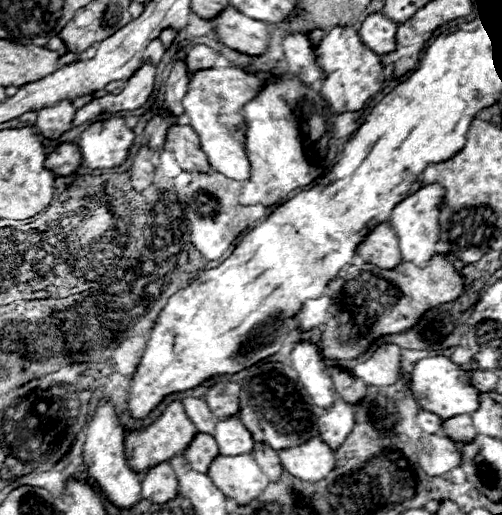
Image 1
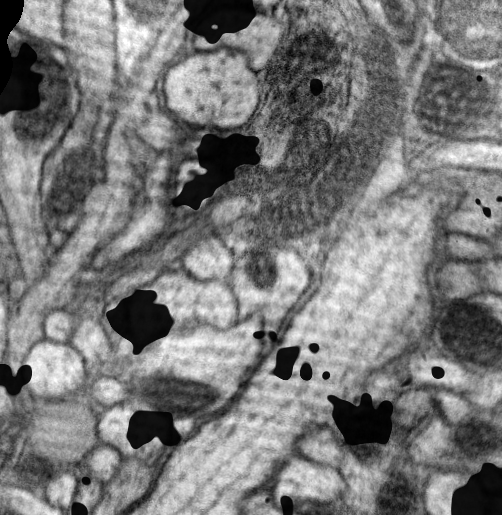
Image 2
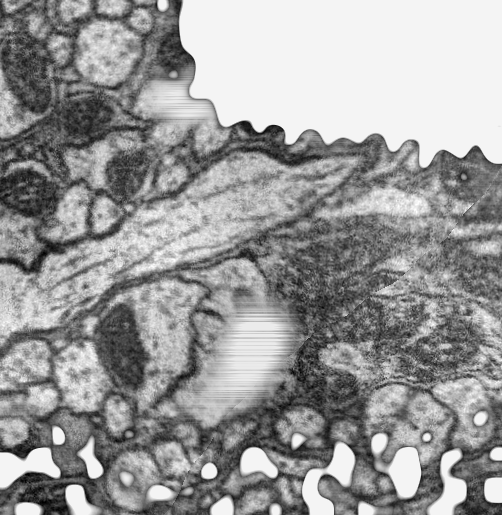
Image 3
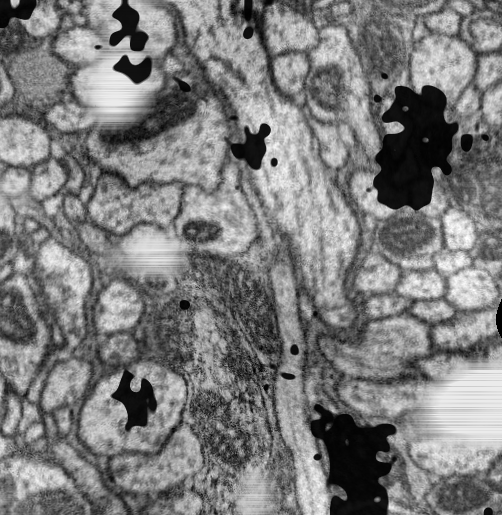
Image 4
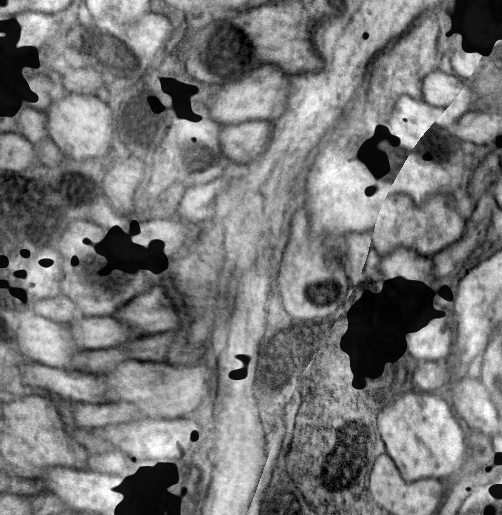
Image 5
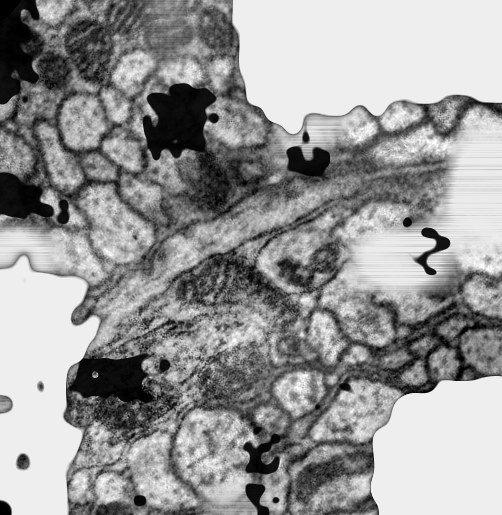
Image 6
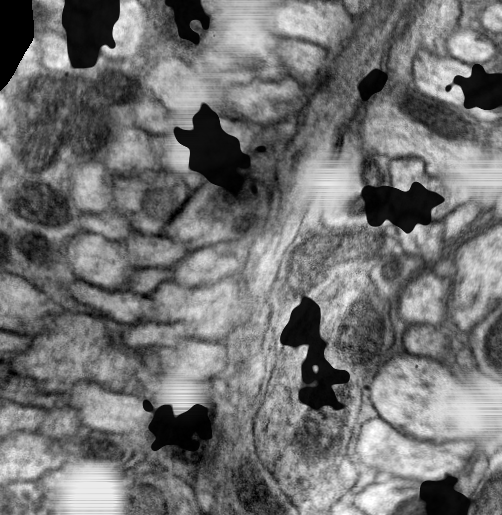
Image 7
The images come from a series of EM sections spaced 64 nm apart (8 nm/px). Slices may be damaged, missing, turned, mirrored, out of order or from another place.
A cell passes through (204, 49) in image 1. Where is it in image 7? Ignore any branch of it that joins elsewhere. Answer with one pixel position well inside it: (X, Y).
(500, 137)

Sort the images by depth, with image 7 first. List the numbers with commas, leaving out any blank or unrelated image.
7, 6, 5, 4, 3, 2, 1

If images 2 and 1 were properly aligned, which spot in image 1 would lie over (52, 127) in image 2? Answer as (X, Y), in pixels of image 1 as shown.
(56, 19)

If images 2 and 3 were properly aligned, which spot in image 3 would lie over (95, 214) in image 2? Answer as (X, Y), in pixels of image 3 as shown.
(260, 506)

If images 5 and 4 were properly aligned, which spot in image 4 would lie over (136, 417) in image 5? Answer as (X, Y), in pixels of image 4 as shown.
(390, 374)

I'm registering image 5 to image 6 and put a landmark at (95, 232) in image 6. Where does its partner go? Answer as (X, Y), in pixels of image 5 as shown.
(161, 405)

